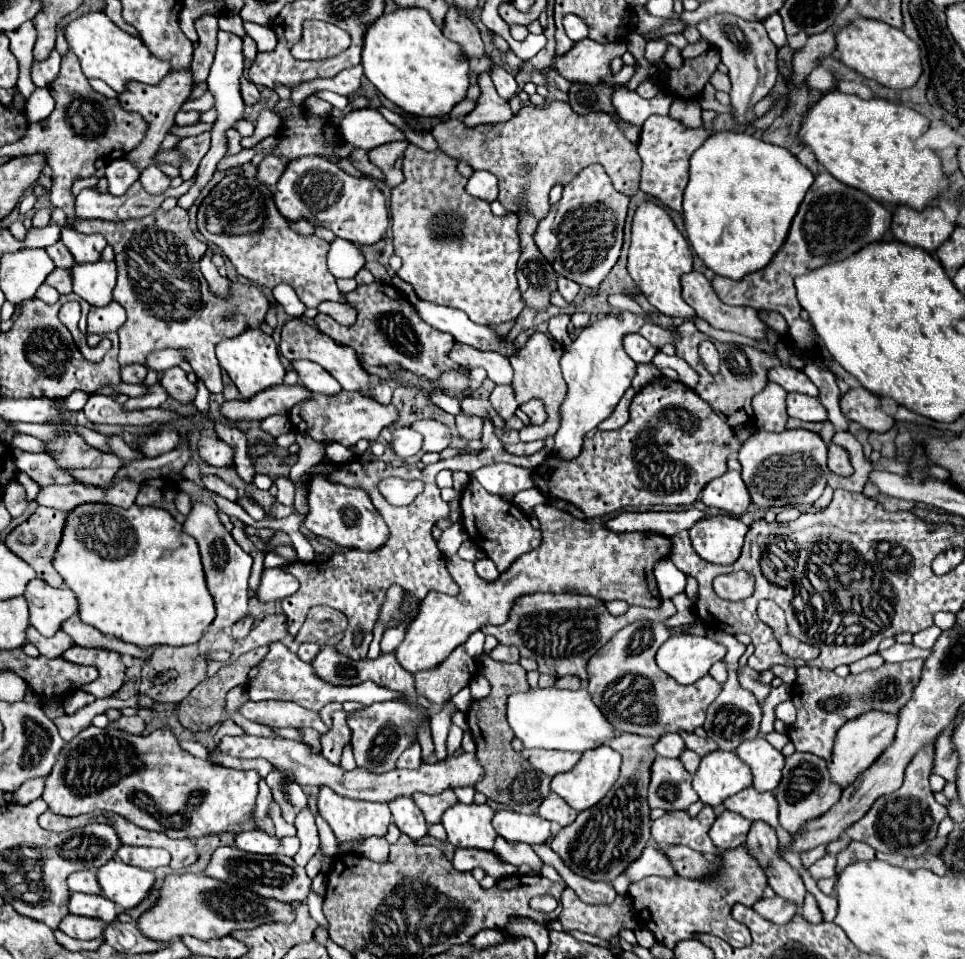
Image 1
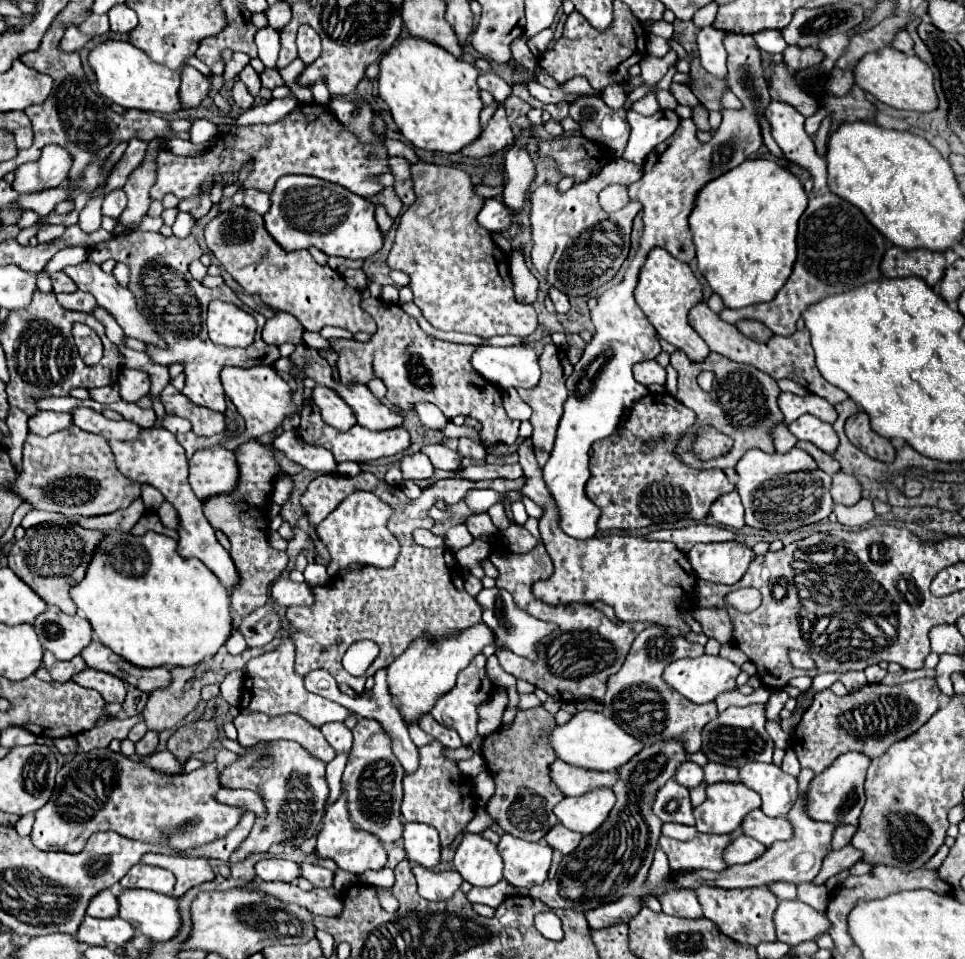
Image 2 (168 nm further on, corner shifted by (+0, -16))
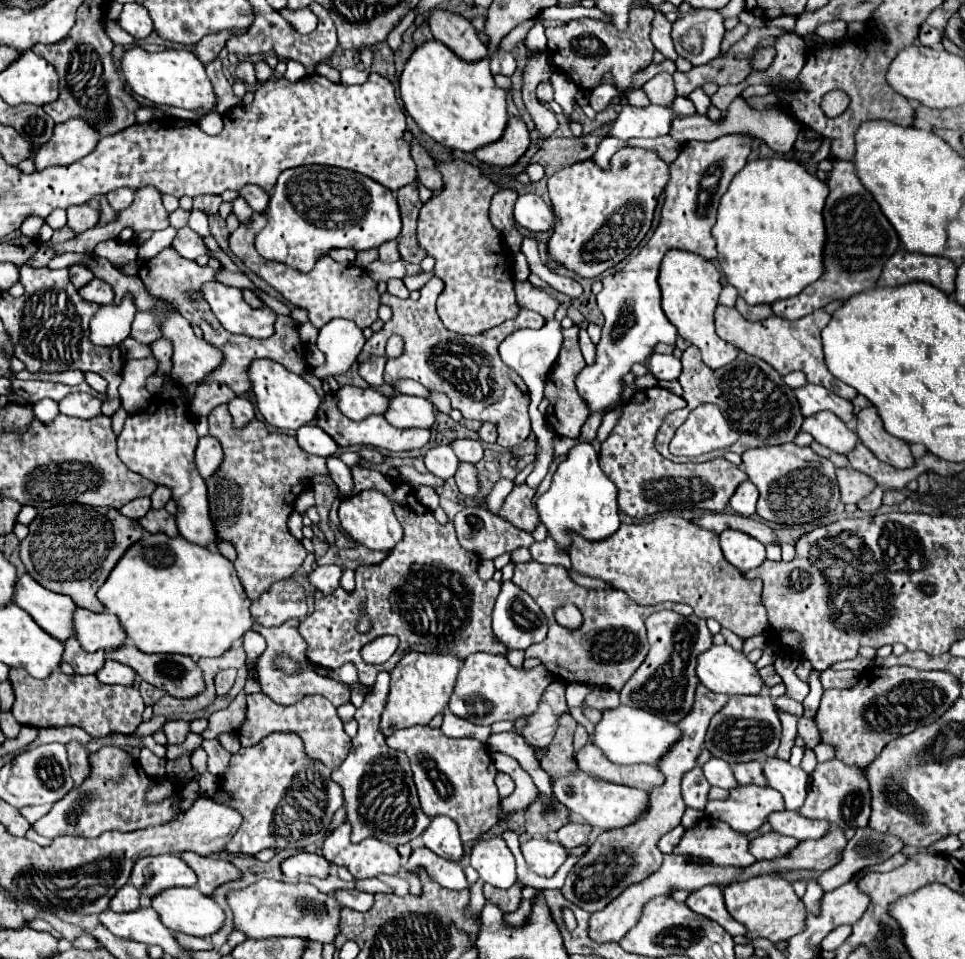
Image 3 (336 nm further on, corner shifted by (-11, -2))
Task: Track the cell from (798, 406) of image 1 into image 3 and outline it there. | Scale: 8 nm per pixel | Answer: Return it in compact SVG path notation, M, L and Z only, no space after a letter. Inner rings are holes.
M827 410L819 412L811 418L805 418L803 432L809 432L815 442L819 442L839 454L849 454L859 442L859 436L853 430L849 430L843 422L839 422L839 418L835 418L835 414L827 412Z

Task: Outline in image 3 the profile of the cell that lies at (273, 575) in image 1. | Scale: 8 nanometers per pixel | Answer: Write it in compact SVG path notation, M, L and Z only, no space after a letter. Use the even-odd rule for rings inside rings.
M317 566L309 574L309 582L317 590L321 590L323 594L331 594L339 586L341 576L343 576L343 568L341 566Z

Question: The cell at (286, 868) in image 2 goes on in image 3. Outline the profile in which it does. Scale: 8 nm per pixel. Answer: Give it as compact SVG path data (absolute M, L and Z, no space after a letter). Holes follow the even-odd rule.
M299 852L297 856L287 858L281 864L285 880L293 882L299 878L307 876L317 876L317 878L327 878L329 876L329 862L323 856L309 854L309 852Z

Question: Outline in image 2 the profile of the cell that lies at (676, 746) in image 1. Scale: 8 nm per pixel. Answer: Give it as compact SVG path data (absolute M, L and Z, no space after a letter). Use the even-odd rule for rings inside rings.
M686 760L676 768L674 780L680 782L682 786L686 786L686 788L692 788L692 786L696 786L696 784L700 784L704 780L704 774L702 774L702 768L696 762Z

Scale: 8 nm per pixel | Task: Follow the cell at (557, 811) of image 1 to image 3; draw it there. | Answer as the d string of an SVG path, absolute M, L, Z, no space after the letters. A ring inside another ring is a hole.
M565 824L559 832L557 832L557 840L563 848L573 850L581 844L585 844L589 840L591 834L591 826L583 826L583 824Z

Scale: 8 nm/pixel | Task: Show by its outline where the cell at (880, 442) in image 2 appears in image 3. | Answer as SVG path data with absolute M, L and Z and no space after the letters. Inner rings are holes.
M873 406L857 414L857 436L881 462L893 468L915 466L915 458L909 450L909 444L899 438L891 438L891 434L885 432L881 418Z

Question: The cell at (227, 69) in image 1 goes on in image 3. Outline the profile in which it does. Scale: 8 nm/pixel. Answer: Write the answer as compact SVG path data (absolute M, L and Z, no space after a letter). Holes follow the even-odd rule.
M191 212L187 226L189 226L193 232L197 232L199 236L205 237L207 234L210 234L208 216L207 214L203 214L203 212Z

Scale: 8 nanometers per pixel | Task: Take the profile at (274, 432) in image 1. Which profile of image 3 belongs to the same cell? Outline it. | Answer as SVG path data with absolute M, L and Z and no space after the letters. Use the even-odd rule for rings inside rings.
M309 424L309 426L301 426L297 430L297 444L303 452L313 454L313 456L333 456L337 452L339 446L335 446L333 438L329 434L325 434L319 426Z

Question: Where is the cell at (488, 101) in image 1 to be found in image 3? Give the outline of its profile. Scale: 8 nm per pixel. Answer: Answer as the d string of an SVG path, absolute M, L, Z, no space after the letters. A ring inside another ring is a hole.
M509 118L503 138L495 142L495 146L483 146L483 150L477 150L475 156L485 164L509 168L527 152L529 144L531 144L531 138L525 122L521 118Z

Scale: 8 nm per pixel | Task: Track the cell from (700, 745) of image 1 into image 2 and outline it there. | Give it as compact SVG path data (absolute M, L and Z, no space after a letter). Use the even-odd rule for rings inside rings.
M706 762L702 766L702 770L704 770L704 780L708 784L714 784L714 782L738 782L738 770L732 768L732 766Z

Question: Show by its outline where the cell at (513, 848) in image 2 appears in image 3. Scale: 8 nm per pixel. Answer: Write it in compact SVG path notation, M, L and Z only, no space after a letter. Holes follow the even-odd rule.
M533 838L525 844L521 844L523 856L527 860L527 866L545 878L555 876L559 866L567 860L567 850L559 846L559 842L549 842L545 838Z

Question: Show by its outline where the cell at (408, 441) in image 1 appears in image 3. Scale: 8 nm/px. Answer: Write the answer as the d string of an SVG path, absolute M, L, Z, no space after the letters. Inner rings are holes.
M435 446L425 454L425 466L431 474L447 480L451 476L455 476L457 468L459 468L459 458L455 456L455 452L451 450L451 446Z

